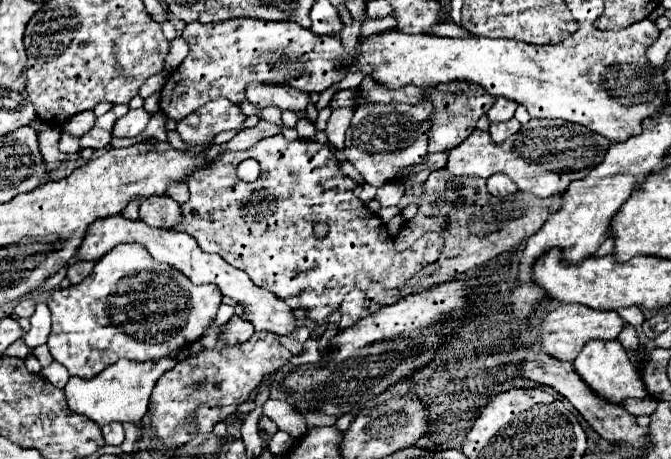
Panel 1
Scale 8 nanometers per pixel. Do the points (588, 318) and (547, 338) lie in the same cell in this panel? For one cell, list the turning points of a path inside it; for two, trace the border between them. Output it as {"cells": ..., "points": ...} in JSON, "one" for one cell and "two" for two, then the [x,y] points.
{"cells":"one","points":[[569,338],[552,338]]}

